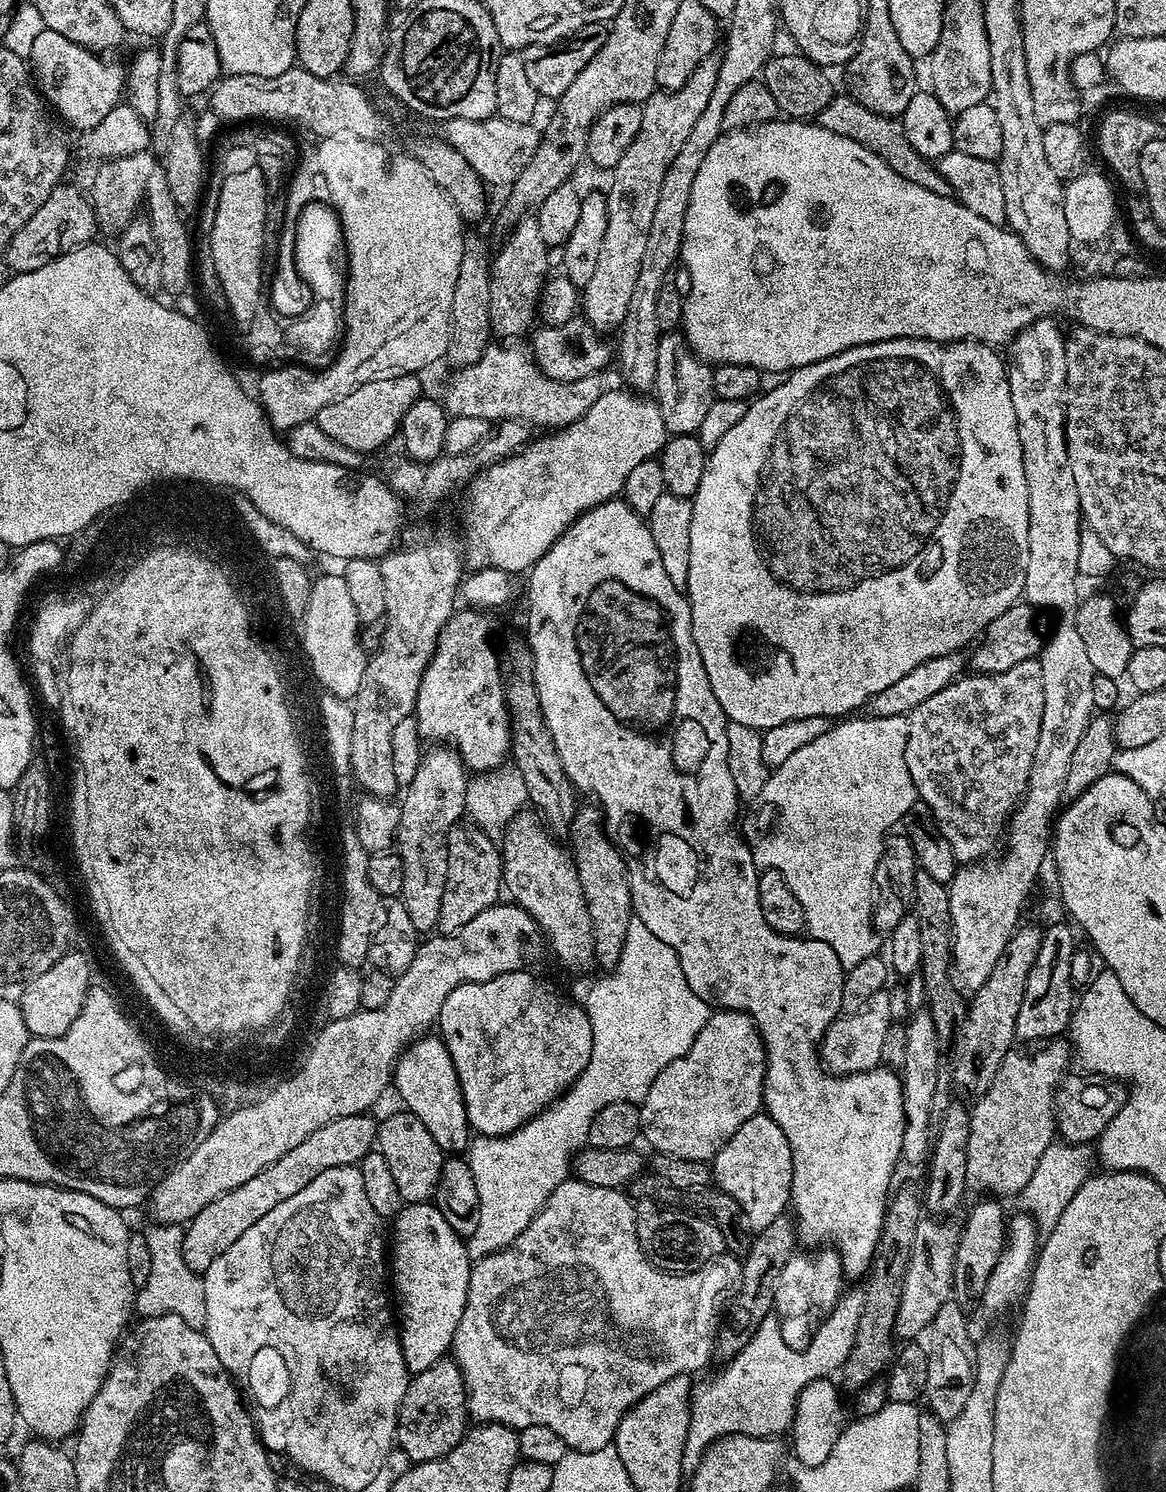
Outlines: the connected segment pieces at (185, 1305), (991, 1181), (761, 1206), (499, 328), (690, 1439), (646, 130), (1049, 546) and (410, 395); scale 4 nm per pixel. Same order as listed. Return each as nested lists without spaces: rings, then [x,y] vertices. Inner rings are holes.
[[[157,1224],[151,1225],[152,1229],[147,1229],[146,1235],[148,1238],[148,1245],[150,1246],[150,1279],[148,1279],[142,1287],[137,1291],[134,1297],[134,1312],[137,1317],[143,1318],[145,1316],[161,1316],[162,1314],[178,1314],[178,1318],[182,1318],[182,1322],[187,1322],[189,1326],[194,1326],[198,1329],[203,1329],[206,1322],[206,1290],[204,1289],[204,1282],[201,1273],[190,1270],[190,1266],[186,1266],[186,1258],[182,1258],[182,1242],[184,1241],[184,1228],[179,1224]]]
[[[1053,1038],[1031,1056],[1028,1052],[1012,1050],[1002,1058],[993,1081],[984,1093],[978,1096],[976,1105],[971,1105],[970,1111],[970,1146],[966,1146],[966,1174],[968,1183],[976,1187],[980,1194],[989,1188],[991,1195],[996,1198],[1004,1196],[1019,1197],[1020,1191],[1030,1182],[1034,1169],[1042,1159],[1042,1154],[1057,1139],[1056,1130],[1056,1087],[1061,1076],[1069,1071],[1068,1059],[1074,1056],[1069,1041],[1064,1038]]]
[[[767,1114],[746,1118],[734,1133],[734,1138],[718,1150],[710,1162],[715,1187],[721,1188],[744,1212],[747,1227],[753,1233],[761,1232],[774,1218],[789,1211],[792,1199],[792,1171],[794,1162],[790,1154],[790,1142],[782,1134],[782,1126]]]
[[[529,214],[514,225],[511,225],[508,241],[500,248],[500,253],[495,253],[491,261],[492,277],[490,278],[490,326],[493,333],[500,338],[520,338],[524,331],[527,333],[533,327],[538,316],[540,306],[540,291],[544,282],[550,275],[548,266],[548,247],[538,234],[538,222],[535,215]]]
[[[845,1291],[840,1301],[836,1303],[836,1309],[828,1313],[816,1327],[816,1333],[812,1340],[801,1352],[794,1350],[786,1344],[786,1338],[782,1338],[780,1321],[775,1315],[768,1315],[758,1326],[758,1330],[746,1342],[746,1346],[732,1360],[723,1365],[724,1369],[692,1397],[692,1413],[690,1414],[690,1430],[686,1434],[686,1450],[682,1454],[682,1466],[685,1470],[691,1470],[698,1466],[700,1459],[704,1457],[709,1444],[716,1443],[721,1436],[733,1436],[734,1434],[746,1434],[747,1436],[779,1437],[779,1432],[789,1431],[792,1418],[795,1414],[796,1400],[808,1383],[815,1379],[831,1377],[847,1362],[847,1356],[855,1346],[856,1334],[859,1330],[859,1319],[863,1316],[864,1297],[858,1291]]]
[[[719,55],[707,56],[681,88],[653,92],[649,100],[645,100],[642,105],[642,126],[638,126],[638,134],[634,136],[634,142],[630,142],[626,154],[622,154],[615,168],[611,169],[612,181],[609,182],[608,188],[606,187],[608,202],[606,234],[602,238],[602,250],[598,250],[598,263],[594,265],[594,274],[582,289],[583,319],[601,334],[615,333],[626,318],[630,298],[634,295],[634,285],[638,283],[638,269],[642,267],[646,237],[650,235],[650,221],[654,219],[654,209],[658,203],[658,190],[662,187],[662,178],[666,170],[670,170],[670,162],[674,162],[678,150],[682,150],[694,122],[698,122],[702,110],[706,110],[706,102],[710,102],[710,94],[714,94],[714,82],[718,82],[719,66]]]
[[[1055,319],[1035,320],[1026,326],[1007,345],[1006,367],[1010,382],[1010,398],[1014,402],[1014,418],[1018,418],[1018,442],[1022,442],[1022,466],[1026,470],[1026,490],[1030,506],[1030,530],[1028,531],[1028,565],[1023,599],[1037,610],[1043,608],[1068,608],[1077,603],[1076,580],[1078,570],[1078,546],[1080,545],[1080,499],[1078,486],[1074,486],[1074,474],[1070,471],[1068,453],[1068,425],[1064,423],[1064,387],[1066,386],[1065,333],[1055,324]]]
[[[419,375],[399,376],[398,378],[382,378],[374,382],[366,382],[354,390],[354,394],[346,394],[346,398],[338,398],[338,402],[330,402],[330,406],[322,406],[316,415],[316,424],[322,434],[330,434],[334,442],[342,442],[357,454],[372,452],[375,448],[383,449],[389,439],[399,433],[402,418],[406,418],[406,410],[421,399]]]

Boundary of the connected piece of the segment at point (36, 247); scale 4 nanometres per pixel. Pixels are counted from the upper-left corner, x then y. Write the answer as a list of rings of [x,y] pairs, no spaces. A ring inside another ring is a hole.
[[[61,182],[34,210],[34,218],[10,238],[7,248],[3,249],[2,260],[13,273],[38,270],[38,266],[46,266],[52,260],[56,260],[62,254],[70,250],[82,247],[97,235],[95,210],[87,196],[75,183]]]

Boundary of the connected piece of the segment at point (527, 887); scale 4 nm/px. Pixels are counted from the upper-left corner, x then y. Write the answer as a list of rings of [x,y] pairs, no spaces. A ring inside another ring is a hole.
[[[523,810],[516,814],[504,829],[502,835],[502,859],[504,862],[503,887],[520,908],[524,908],[536,921],[539,931],[552,939],[556,956],[572,972],[593,967],[596,959],[594,934],[590,922],[590,910],[586,906],[586,894],[582,894],[582,882],[578,878],[576,863],[572,861],[571,851],[559,844],[553,833],[546,827],[543,819],[535,811]]]

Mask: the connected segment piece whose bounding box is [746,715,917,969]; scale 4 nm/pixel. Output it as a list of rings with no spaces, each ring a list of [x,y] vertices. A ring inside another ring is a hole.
[[[873,716],[868,720],[852,720],[856,718],[844,718],[832,727],[826,734],[814,738],[814,742],[806,742],[802,750],[790,754],[786,762],[782,762],[780,768],[771,769],[768,780],[765,782],[764,792],[761,793],[756,809],[756,824],[746,828],[746,839],[749,848],[753,849],[757,857],[764,856],[764,864],[771,866],[782,874],[782,878],[788,880],[790,890],[802,902],[804,911],[805,929],[812,928],[811,935],[826,942],[830,950],[838,954],[838,958],[844,962],[845,969],[858,966],[862,958],[870,958],[877,955],[876,939],[878,933],[875,927],[870,926],[870,882],[874,878],[876,869],[876,857],[882,854],[886,834],[893,831],[892,824],[901,823],[902,818],[907,817],[910,811],[910,802],[917,799],[916,787],[910,783],[908,778],[908,767],[906,766],[906,734],[908,733],[907,719],[898,716]]]

